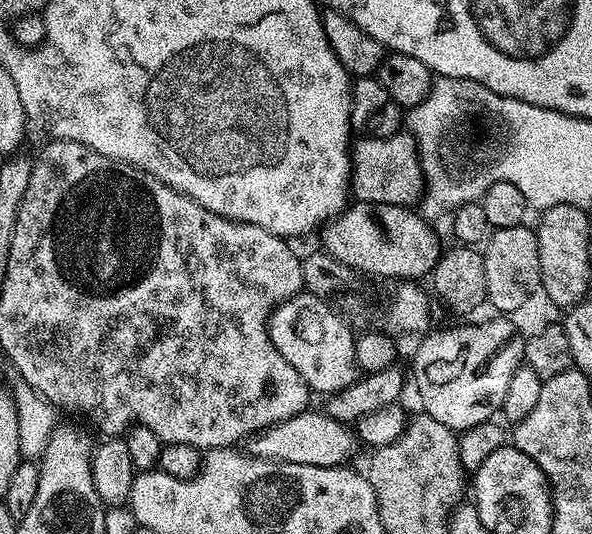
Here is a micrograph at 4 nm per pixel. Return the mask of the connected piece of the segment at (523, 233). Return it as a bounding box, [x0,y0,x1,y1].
[482,224,540,316]

